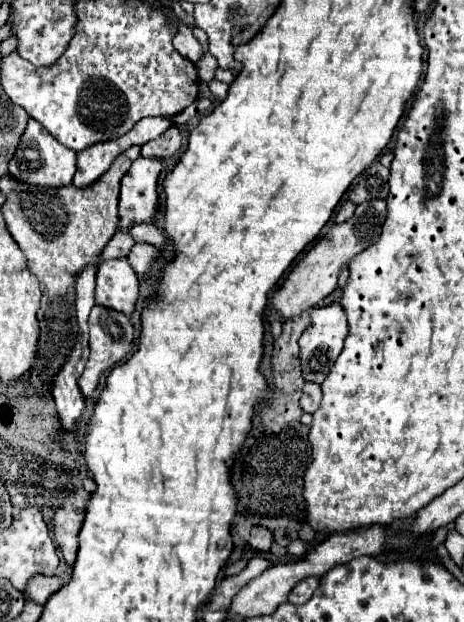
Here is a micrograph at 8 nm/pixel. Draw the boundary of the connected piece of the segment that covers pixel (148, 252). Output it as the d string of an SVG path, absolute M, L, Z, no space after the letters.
M134 243L134 247L130 249L130 255L128 255L128 261L134 267L134 271L140 277L144 277L150 271L150 261L156 255L158 255L158 251L152 245L148 245L148 243Z

